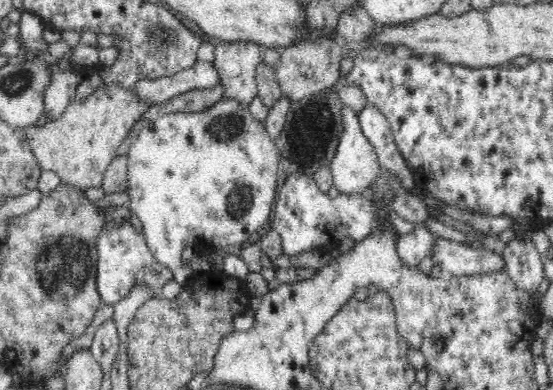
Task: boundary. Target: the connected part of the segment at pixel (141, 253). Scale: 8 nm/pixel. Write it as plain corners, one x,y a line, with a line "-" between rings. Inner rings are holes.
124,223
122,227
104,227
100,230
97,260
98,273
95,273
93,287
106,305
115,306
138,285
145,285
158,294
162,286
173,279
172,273
167,267
156,263
157,259
150,252
145,234
140,229
136,229
136,233
134,233
130,223

